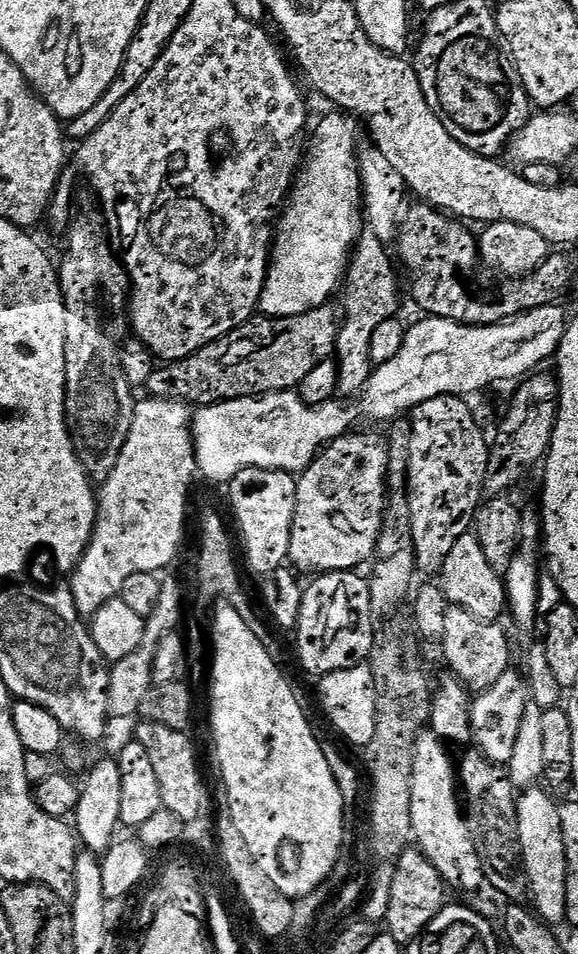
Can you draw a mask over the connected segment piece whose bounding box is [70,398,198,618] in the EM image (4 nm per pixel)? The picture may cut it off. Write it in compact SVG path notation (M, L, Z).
M144 398L144 401L137 403L132 410L132 425L128 431L128 436L124 439L124 445L120 451L120 457L116 460L114 470L102 481L102 487L98 492L98 503L96 506L96 523L92 529L92 536L84 549L83 555L77 561L76 567L70 573L70 587L72 590L72 600L76 604L76 609L80 611L81 617L91 618L106 602L117 599L122 590L122 582L130 578L130 574L146 574L147 572L163 573L163 568L168 568L172 564L172 559L176 556L176 551L180 548L180 543L184 540L184 511L188 508L188 491L192 488L192 475L197 475L196 453L193 452L192 429L190 427L193 420L193 413L189 405L178 400L158 400L155 398Z

